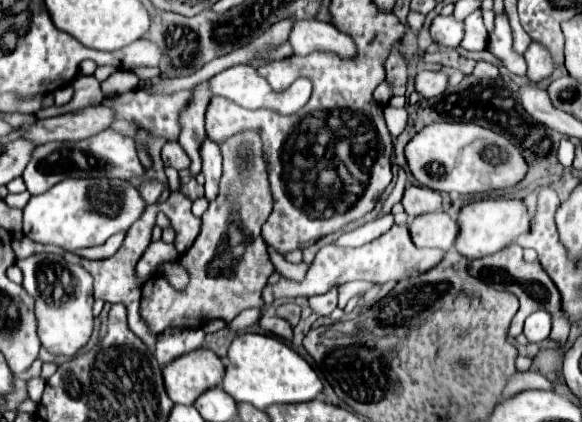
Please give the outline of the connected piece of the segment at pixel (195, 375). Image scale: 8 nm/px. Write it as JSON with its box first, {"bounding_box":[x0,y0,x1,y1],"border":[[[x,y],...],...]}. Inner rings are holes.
{"bounding_box":[164,348,224,406],"border":[[[200,348],[170,362],[164,368],[164,384],[174,404],[192,406],[200,394],[220,386],[224,372],[222,360],[214,352]]]}

